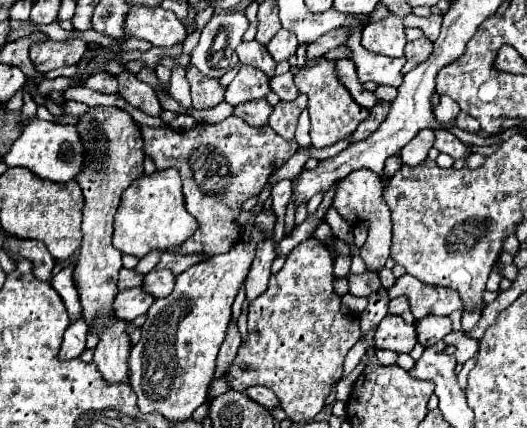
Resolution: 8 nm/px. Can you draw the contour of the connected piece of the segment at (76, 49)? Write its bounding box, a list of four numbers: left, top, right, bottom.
[30,40,86,74]

